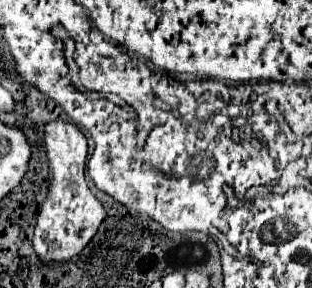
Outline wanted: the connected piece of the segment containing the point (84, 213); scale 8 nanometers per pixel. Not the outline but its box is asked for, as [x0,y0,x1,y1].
[32,120,105,262]

